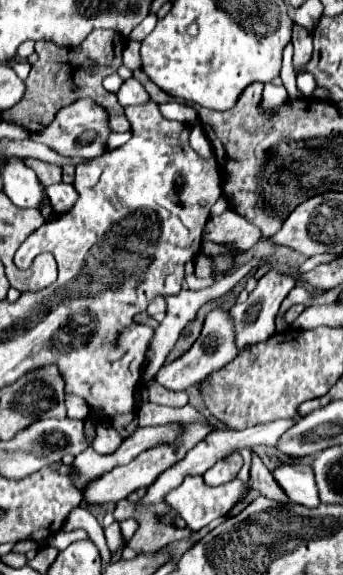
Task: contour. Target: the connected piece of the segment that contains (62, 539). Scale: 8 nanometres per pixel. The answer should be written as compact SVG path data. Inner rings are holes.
M77 529L77 531L71 531L71 533L59 531L59 535L53 535L53 537L47 539L47 541L49 541L51 547L57 547L57 549L61 551L61 549L65 549L69 543L79 541L79 539L85 539L85 537L87 537L87 533L85 533L83 529Z

